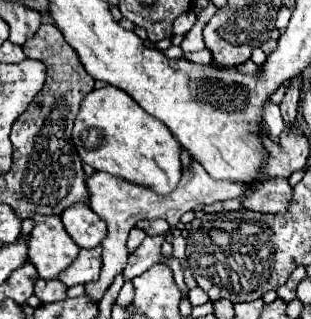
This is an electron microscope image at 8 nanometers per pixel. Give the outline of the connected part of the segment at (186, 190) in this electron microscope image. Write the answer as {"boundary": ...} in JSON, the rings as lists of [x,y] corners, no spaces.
{"boundary":[[[193,160],[189,168],[183,168],[181,180],[177,184],[177,188],[165,196],[159,196],[157,192],[153,192],[151,188],[139,186],[135,182],[127,182],[123,178],[117,176],[109,176],[105,172],[95,172],[93,176],[87,178],[87,188],[89,188],[89,206],[91,210],[101,216],[107,222],[107,236],[101,242],[103,246],[103,266],[101,266],[101,276],[97,282],[89,282],[85,284],[85,294],[91,298],[91,302],[99,302],[105,294],[105,290],[113,284],[115,276],[119,272],[123,272],[127,258],[129,258],[129,250],[125,246],[127,242],[127,234],[129,230],[139,222],[139,220],[149,220],[149,218],[163,218],[173,226],[177,226],[179,218],[197,208],[197,206],[205,206],[205,204],[215,204],[221,200],[231,200],[231,198],[239,198],[243,196],[247,190],[253,188],[253,184],[243,184],[243,182],[235,182],[235,180],[215,180],[207,174],[207,170]]]}

